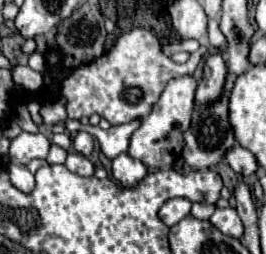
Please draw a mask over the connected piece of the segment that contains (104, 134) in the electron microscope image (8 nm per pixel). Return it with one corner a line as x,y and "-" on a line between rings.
136,119
125,125
115,125
107,131
99,129
99,127
85,127
91,135
95,135
95,139
99,141
99,147
101,147
101,153
107,157
107,159
115,159
117,155
125,153
127,147
129,147
129,137
131,133
139,127
140,120

